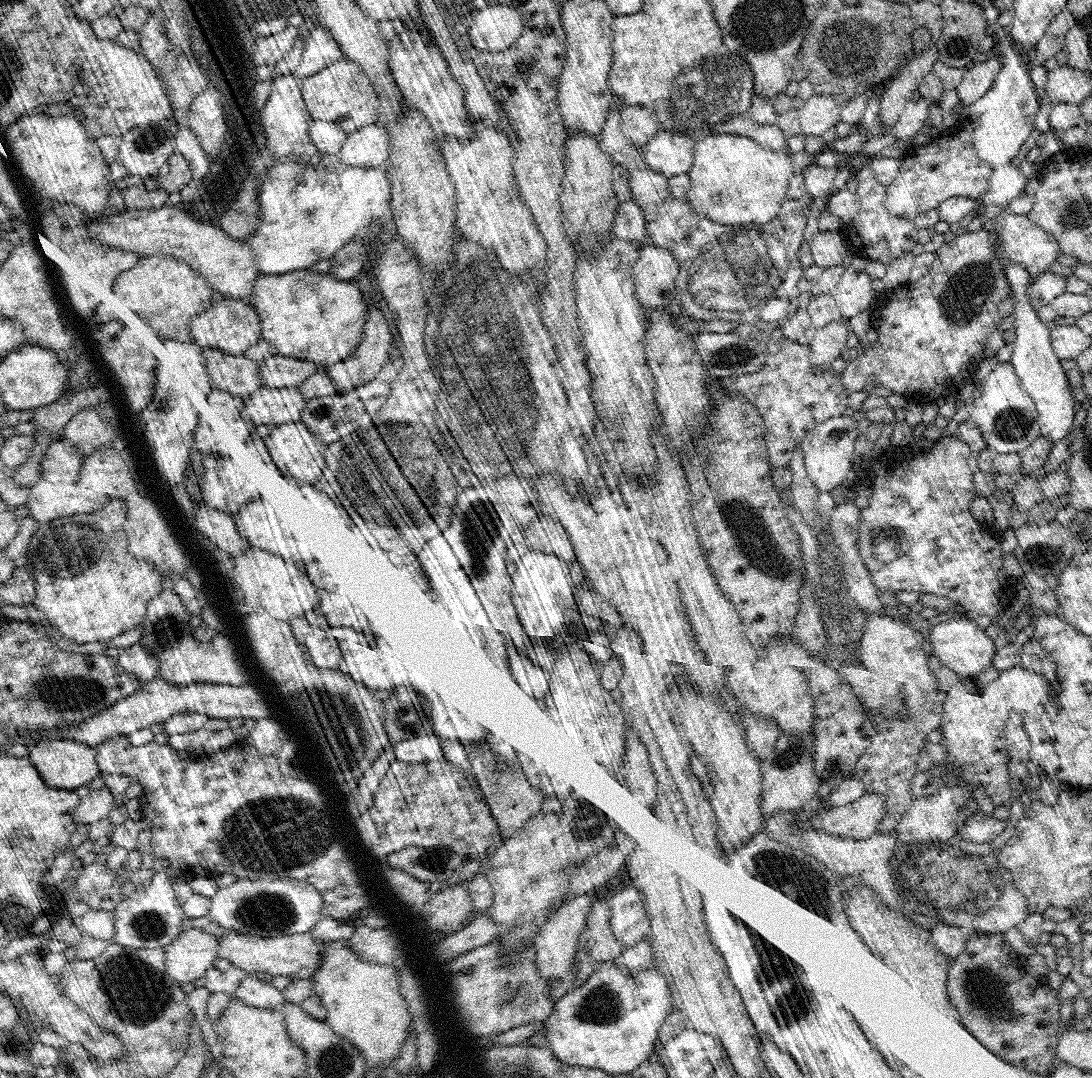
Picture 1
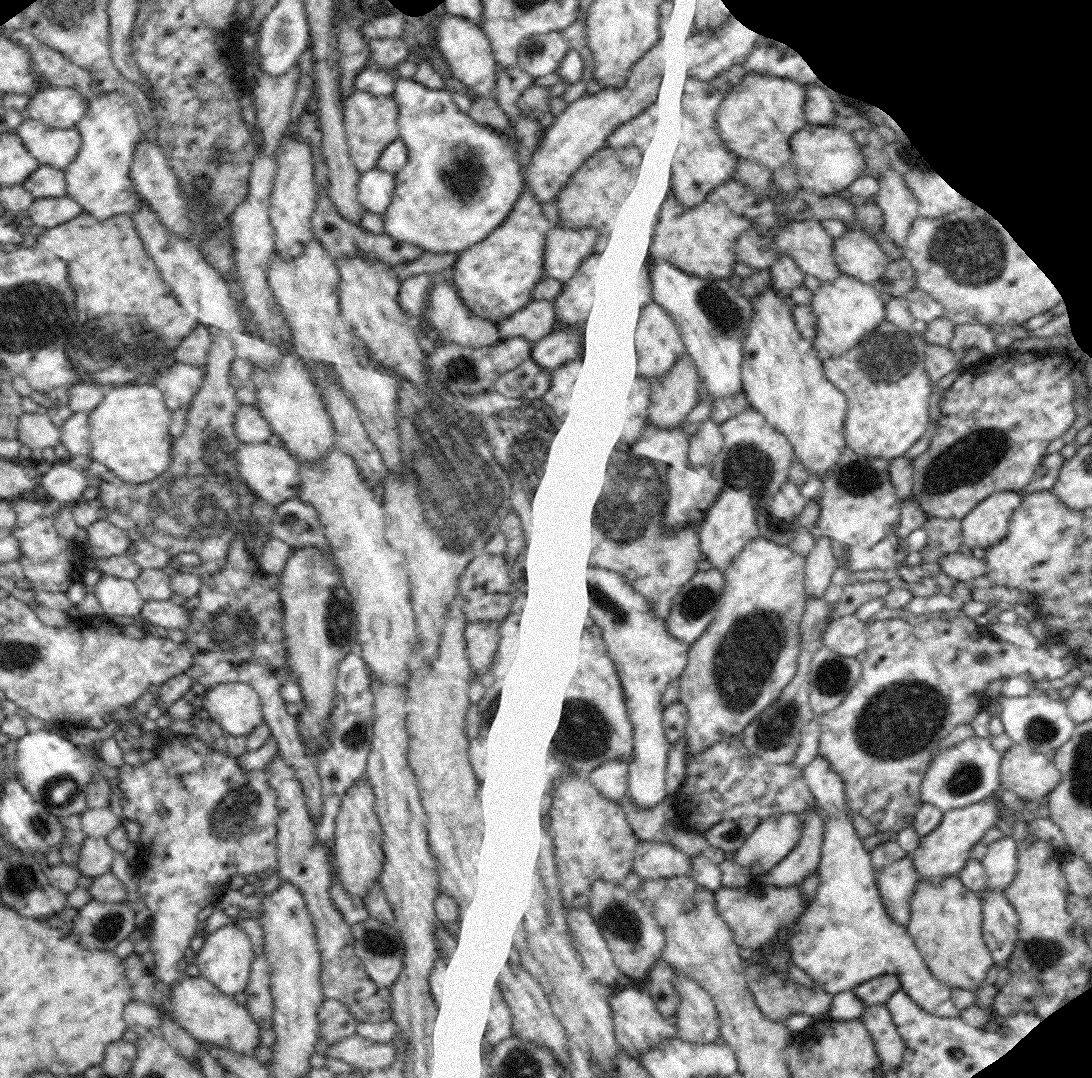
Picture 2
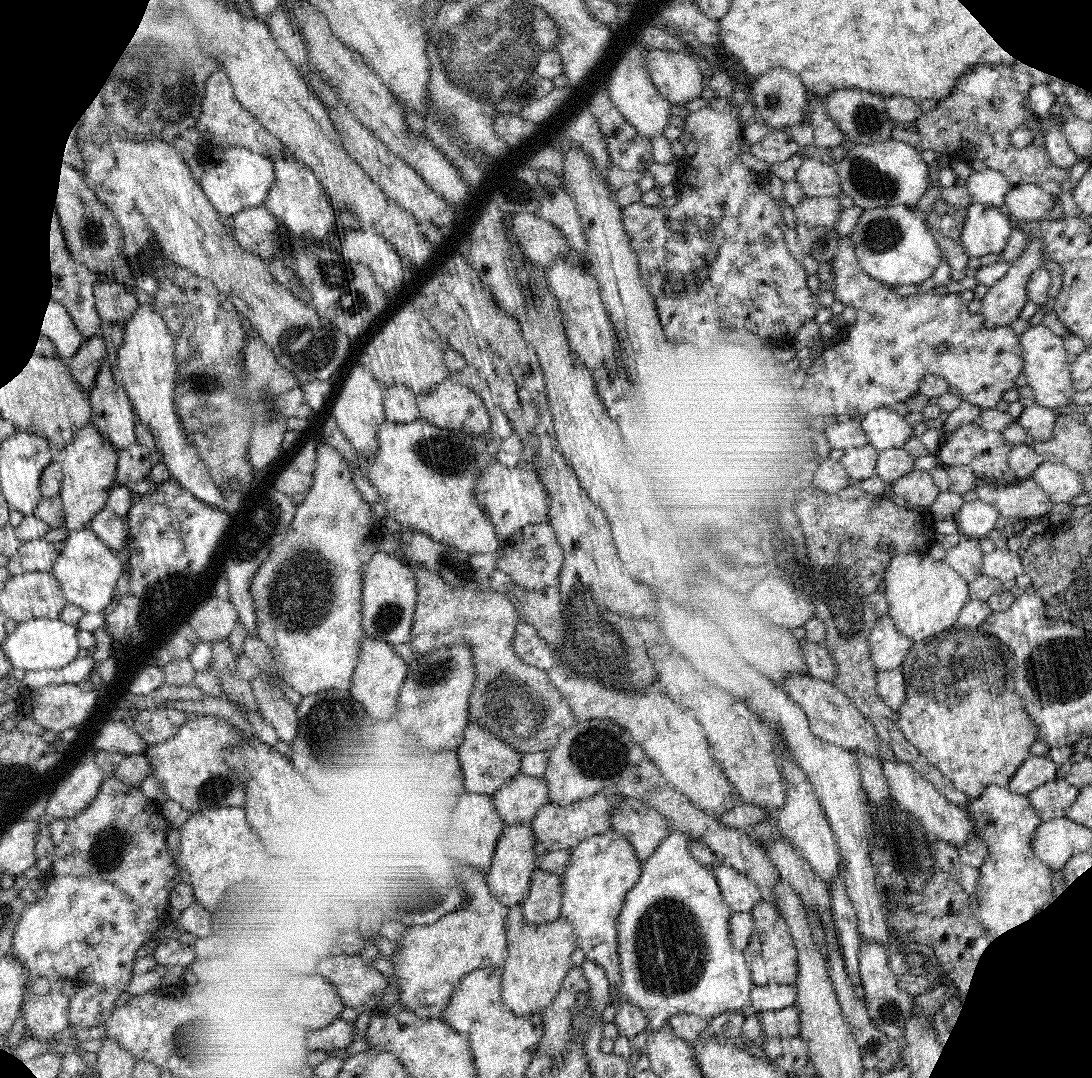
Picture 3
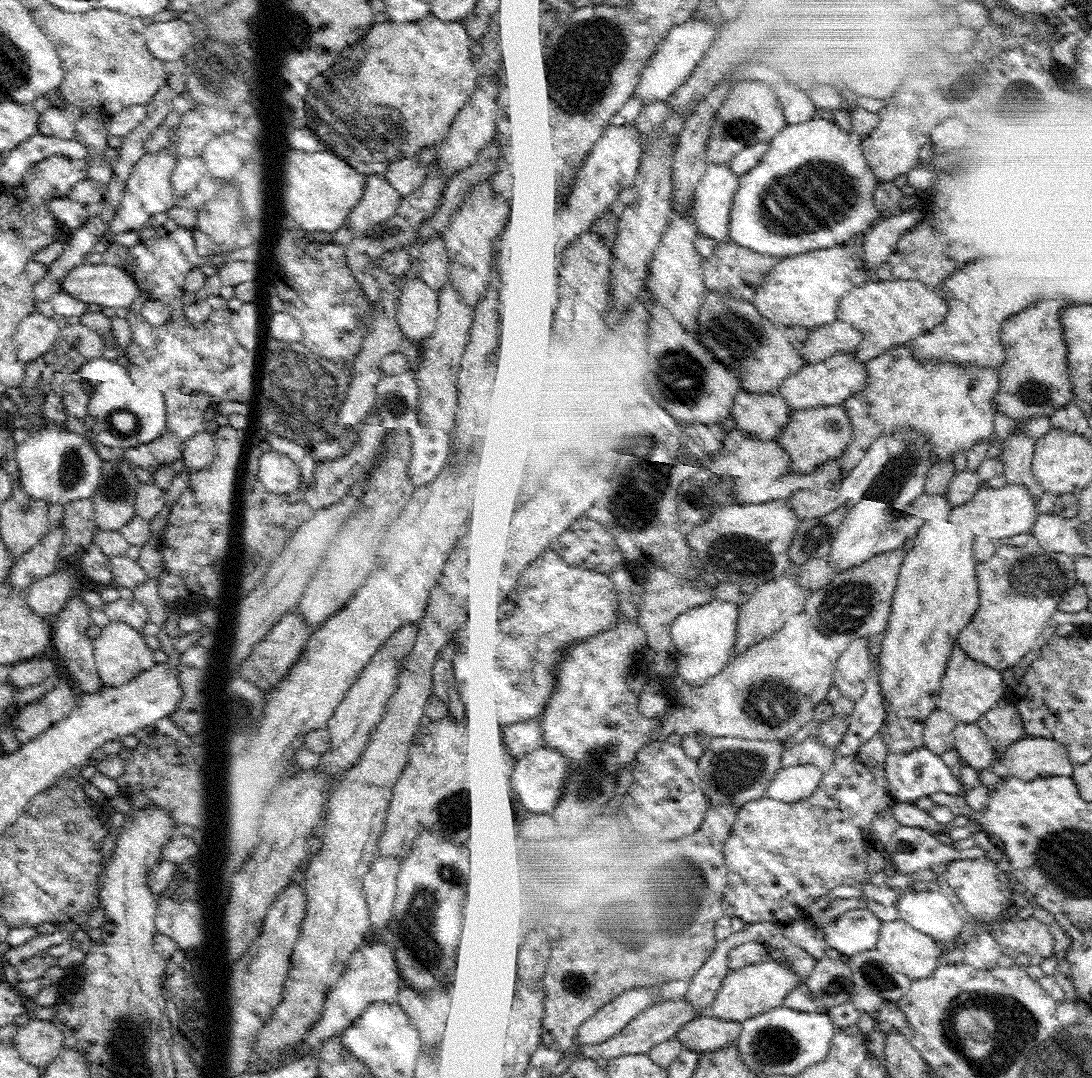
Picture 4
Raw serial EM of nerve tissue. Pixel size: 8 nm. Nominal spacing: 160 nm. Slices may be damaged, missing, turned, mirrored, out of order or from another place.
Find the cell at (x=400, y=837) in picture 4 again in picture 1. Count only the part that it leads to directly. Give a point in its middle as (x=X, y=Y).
(x=583, y=723)

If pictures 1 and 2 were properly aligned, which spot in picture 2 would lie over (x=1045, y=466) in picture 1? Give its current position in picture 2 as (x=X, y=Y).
(x=59, y=844)

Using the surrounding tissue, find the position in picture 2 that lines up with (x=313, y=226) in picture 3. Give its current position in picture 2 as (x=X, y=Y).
(x=648, y=1025)

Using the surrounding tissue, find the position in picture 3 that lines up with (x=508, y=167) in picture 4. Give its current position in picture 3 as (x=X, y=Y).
(x=838, y=754)

